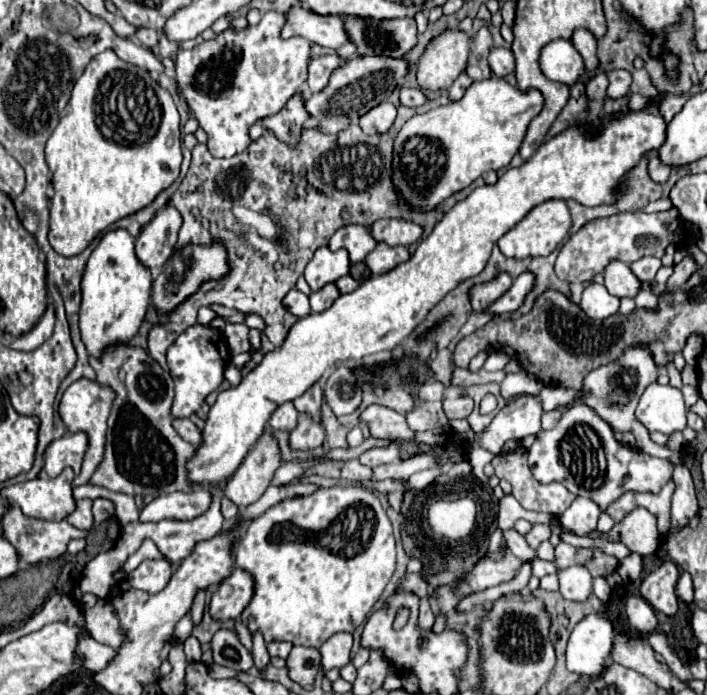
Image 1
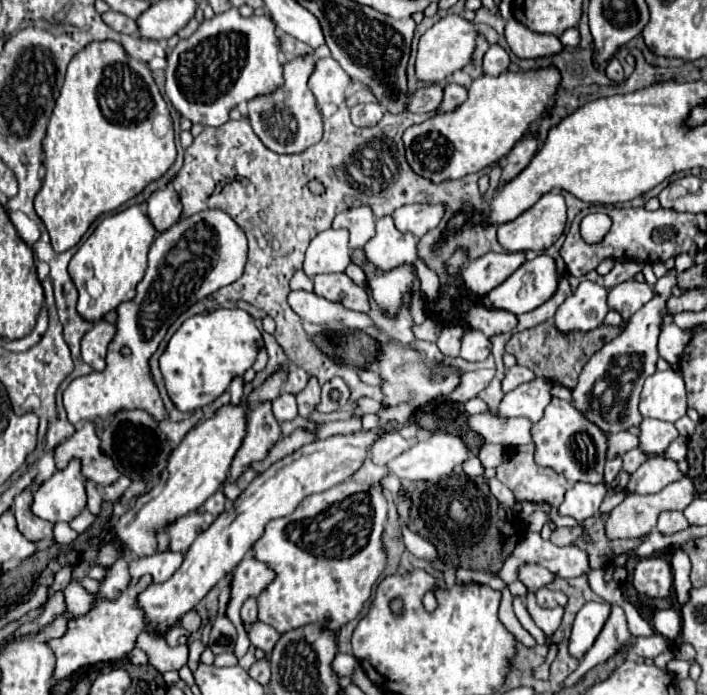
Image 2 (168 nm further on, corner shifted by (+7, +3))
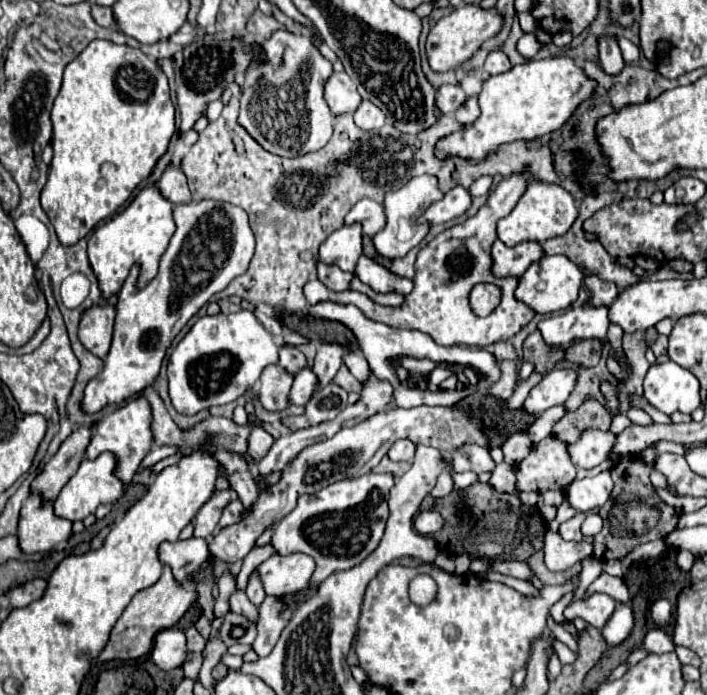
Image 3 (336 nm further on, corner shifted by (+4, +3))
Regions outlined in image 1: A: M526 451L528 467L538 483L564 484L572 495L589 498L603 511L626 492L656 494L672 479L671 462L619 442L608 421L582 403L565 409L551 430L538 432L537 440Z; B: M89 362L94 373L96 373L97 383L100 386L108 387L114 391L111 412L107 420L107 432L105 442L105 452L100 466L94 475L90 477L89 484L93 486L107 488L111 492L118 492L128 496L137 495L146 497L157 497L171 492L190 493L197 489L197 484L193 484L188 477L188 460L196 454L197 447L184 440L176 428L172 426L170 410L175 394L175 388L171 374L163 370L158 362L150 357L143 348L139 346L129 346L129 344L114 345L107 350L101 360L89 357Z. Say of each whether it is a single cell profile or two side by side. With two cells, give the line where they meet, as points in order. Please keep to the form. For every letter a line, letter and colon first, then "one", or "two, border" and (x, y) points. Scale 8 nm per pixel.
A: one
B: one

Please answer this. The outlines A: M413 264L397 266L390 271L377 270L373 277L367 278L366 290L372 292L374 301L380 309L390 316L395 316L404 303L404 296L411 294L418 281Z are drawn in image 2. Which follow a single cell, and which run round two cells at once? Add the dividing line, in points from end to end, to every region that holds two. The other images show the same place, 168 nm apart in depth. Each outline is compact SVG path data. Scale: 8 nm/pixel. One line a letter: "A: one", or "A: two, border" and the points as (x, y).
A: one

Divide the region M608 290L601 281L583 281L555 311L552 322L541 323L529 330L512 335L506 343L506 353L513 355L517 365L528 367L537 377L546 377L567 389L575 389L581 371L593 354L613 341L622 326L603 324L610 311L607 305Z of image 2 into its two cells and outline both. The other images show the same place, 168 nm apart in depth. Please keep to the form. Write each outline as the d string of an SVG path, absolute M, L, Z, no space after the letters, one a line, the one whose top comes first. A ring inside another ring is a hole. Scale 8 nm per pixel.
M601 281L581 282L577 290L555 311L553 326L563 335L597 329L610 311L607 298L608 290Z
M552 322L541 323L529 330L520 331L512 335L506 343L506 353L513 355L517 365L528 367L537 377L546 377L567 389L575 389L581 371L593 354L602 349L605 344L613 341L622 331L622 326L600 325L593 331L571 332L567 335L558 333Z

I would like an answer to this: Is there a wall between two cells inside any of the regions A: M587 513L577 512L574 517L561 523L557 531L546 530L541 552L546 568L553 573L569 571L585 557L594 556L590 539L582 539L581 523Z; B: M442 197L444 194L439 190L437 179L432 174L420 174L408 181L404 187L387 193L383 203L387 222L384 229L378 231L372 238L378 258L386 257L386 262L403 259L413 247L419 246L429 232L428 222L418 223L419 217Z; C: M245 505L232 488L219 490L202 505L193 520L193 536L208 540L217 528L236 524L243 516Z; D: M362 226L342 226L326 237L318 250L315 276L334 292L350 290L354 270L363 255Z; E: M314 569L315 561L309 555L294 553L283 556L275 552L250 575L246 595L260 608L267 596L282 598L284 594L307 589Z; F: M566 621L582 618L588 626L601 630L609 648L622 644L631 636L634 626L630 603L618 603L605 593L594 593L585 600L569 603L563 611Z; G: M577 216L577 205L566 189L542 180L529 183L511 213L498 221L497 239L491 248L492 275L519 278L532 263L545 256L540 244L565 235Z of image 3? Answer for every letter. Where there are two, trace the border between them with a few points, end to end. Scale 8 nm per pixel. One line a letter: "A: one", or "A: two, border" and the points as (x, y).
A: two, border (557, 531), (566, 540), (577, 541), (581, 539)
B: one
C: two, border (237, 498), (230, 500), (222, 508), (217, 522), (219, 527)
D: two, border (318, 262), (336, 264), (343, 270), (353, 272)
E: two, border (257, 571), (262, 584), (266, 596)
F: two, border (618, 603), (610, 616), (601, 629)
G: two, border (497, 239), (511, 247), (519, 242), (528, 240), (540, 243)

